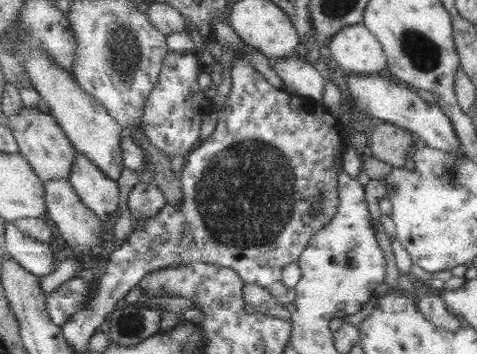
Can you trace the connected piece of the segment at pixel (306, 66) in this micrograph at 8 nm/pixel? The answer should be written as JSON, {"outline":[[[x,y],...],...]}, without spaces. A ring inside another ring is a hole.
{"outline":[[[299,55],[273,60],[272,64],[278,75],[292,87],[293,93],[312,99],[315,103],[322,103],[326,79],[312,62]]]}

